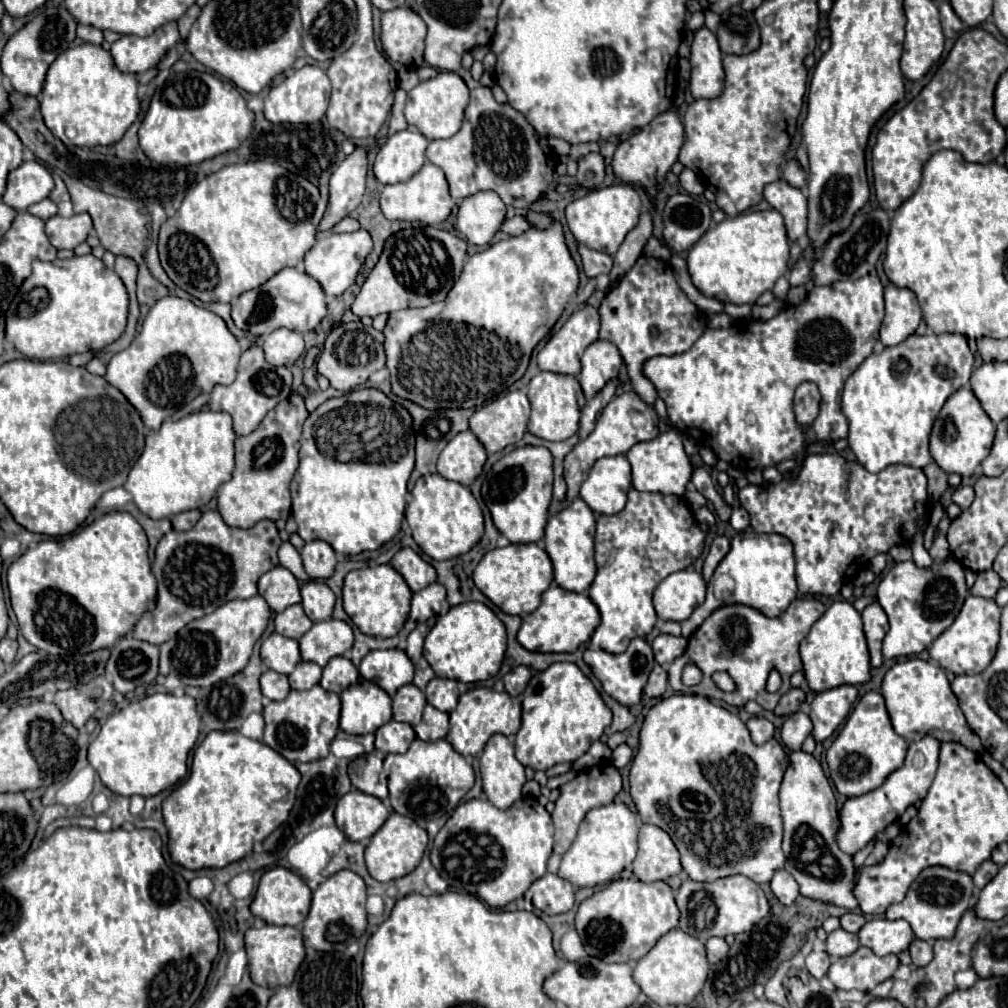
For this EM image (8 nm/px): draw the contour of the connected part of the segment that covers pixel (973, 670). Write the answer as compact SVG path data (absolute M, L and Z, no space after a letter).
M967 596L955 622L931 644L929 656L933 660L937 660L941 668L945 668L953 674L979 674L979 672L983 672L991 664L991 660L997 652L999 618L1001 618L1001 608L995 604L995 600Z

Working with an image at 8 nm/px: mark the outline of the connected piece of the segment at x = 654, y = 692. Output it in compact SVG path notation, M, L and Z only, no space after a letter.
M655 666L651 670L651 676L649 676L649 682L645 686L645 694L649 698L659 698L663 696L663 692L667 690L667 670L663 666Z

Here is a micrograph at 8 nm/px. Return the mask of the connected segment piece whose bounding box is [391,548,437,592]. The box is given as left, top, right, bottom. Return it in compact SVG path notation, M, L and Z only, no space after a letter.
M401 548L393 560L391 560L393 568L405 578L405 582L409 584L409 588L413 592L423 590L427 584L433 584L437 580L437 572L435 568L425 562L417 552L413 552L411 548Z

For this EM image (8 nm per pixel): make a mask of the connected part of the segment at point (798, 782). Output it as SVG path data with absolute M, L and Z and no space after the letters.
M803 750L789 752L789 768L783 776L779 798L783 818L783 852L787 858L785 870L797 880L801 894L845 910L857 910L859 904L853 894L857 868L853 864L853 856L847 856L837 846L835 836L841 828L837 802L821 764L813 758L813 754L805 754Z

